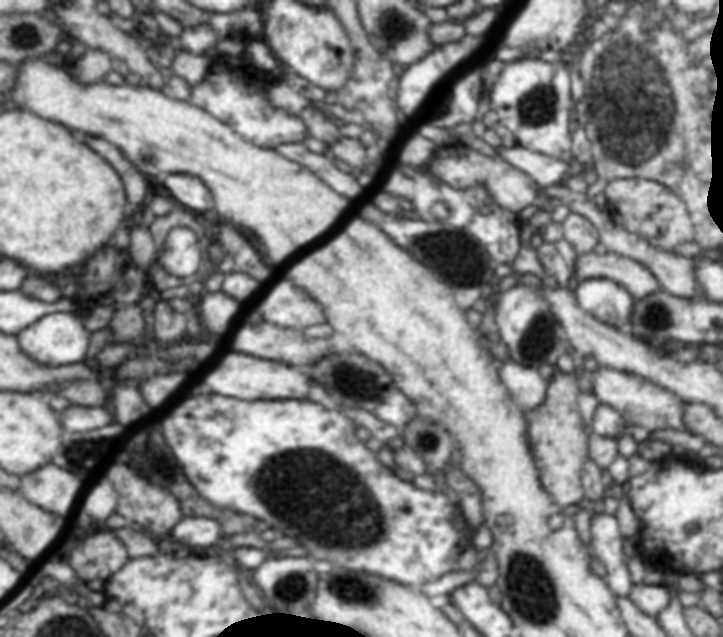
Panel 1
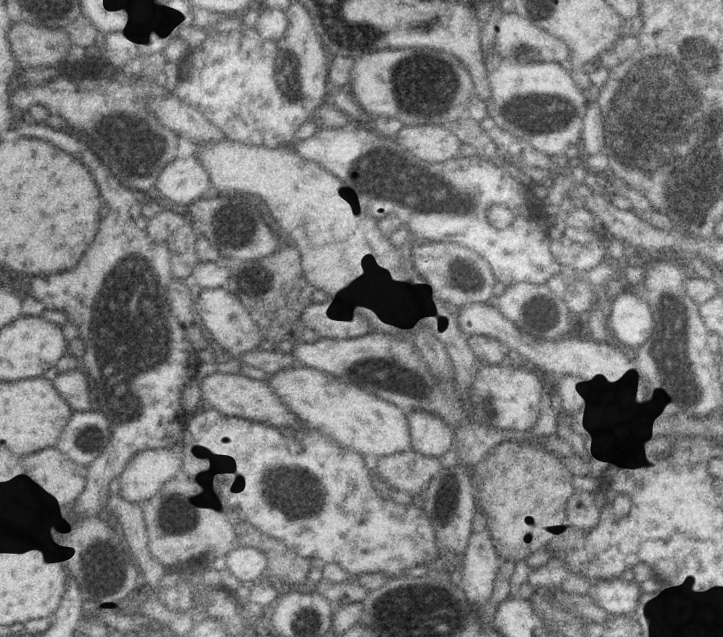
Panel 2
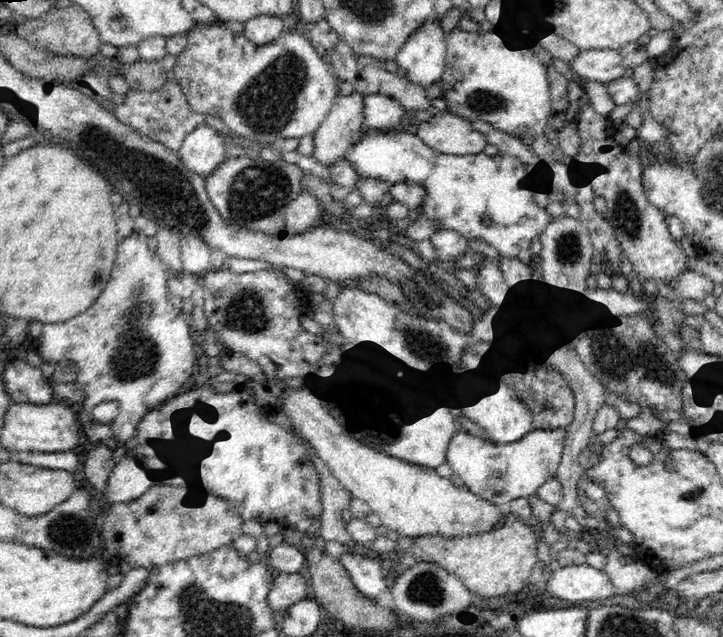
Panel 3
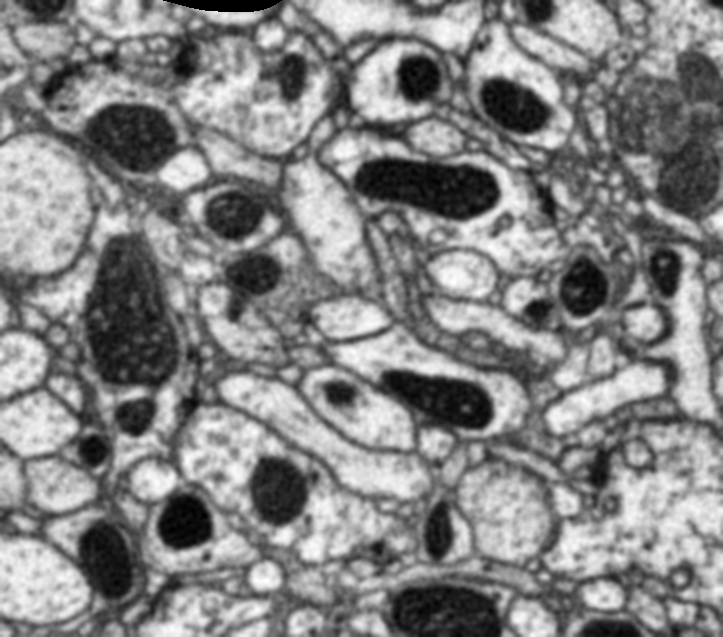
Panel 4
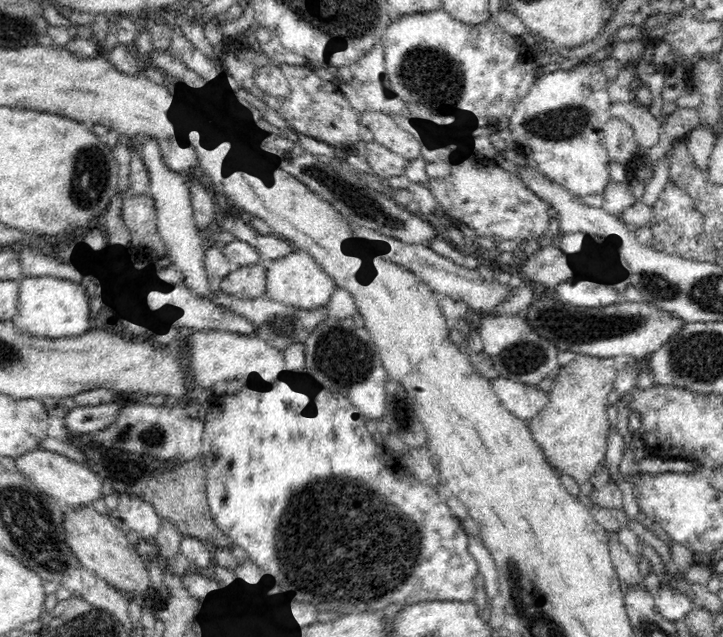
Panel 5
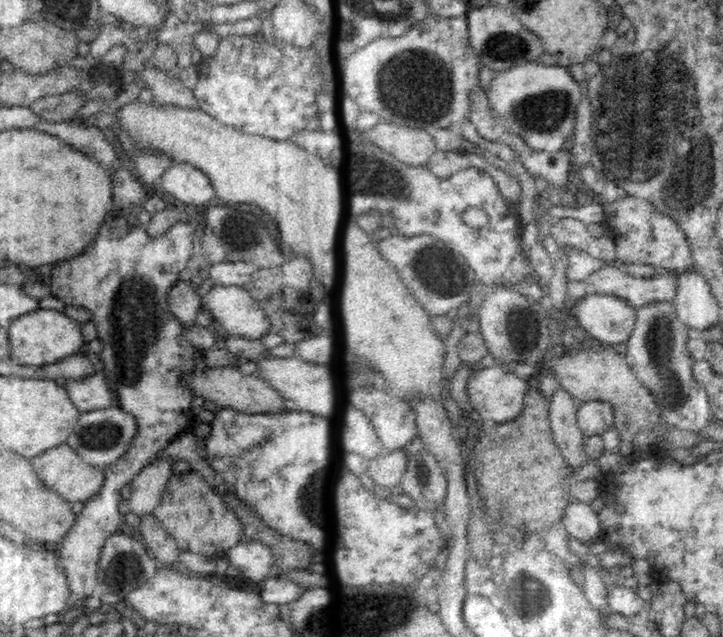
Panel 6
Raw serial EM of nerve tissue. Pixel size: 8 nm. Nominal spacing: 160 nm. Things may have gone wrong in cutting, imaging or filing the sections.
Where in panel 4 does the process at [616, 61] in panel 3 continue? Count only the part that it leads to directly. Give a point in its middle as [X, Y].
[554, 54]

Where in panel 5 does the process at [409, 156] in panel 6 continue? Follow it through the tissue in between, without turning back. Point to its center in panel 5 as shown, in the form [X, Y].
[400, 142]

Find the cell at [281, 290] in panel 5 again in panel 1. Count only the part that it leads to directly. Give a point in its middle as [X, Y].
[283, 305]

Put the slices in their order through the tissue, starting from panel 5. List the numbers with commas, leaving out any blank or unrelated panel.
5, 1, 6, 2, 4, 3

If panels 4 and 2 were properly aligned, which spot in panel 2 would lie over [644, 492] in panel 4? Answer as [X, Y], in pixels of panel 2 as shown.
[648, 493]

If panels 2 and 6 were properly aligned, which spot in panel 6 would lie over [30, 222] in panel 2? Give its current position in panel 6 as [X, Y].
[35, 222]

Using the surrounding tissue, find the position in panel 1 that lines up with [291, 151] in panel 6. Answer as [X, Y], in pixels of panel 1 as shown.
[294, 166]

